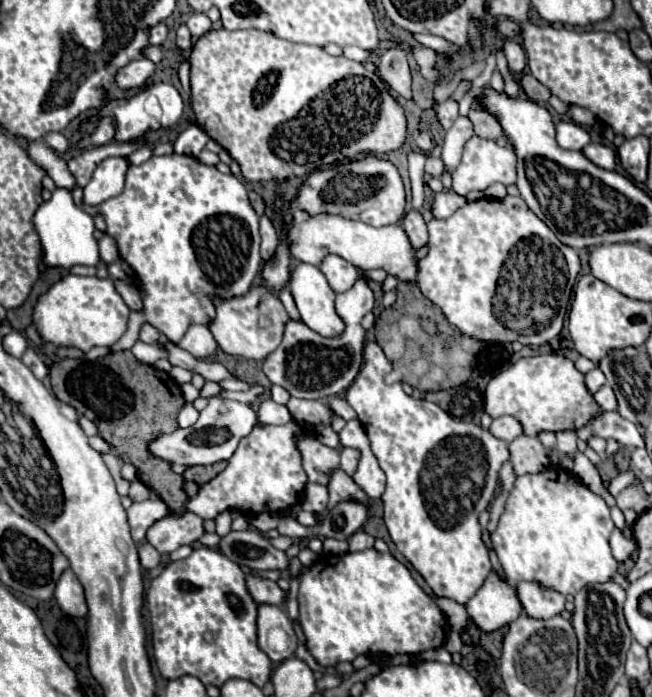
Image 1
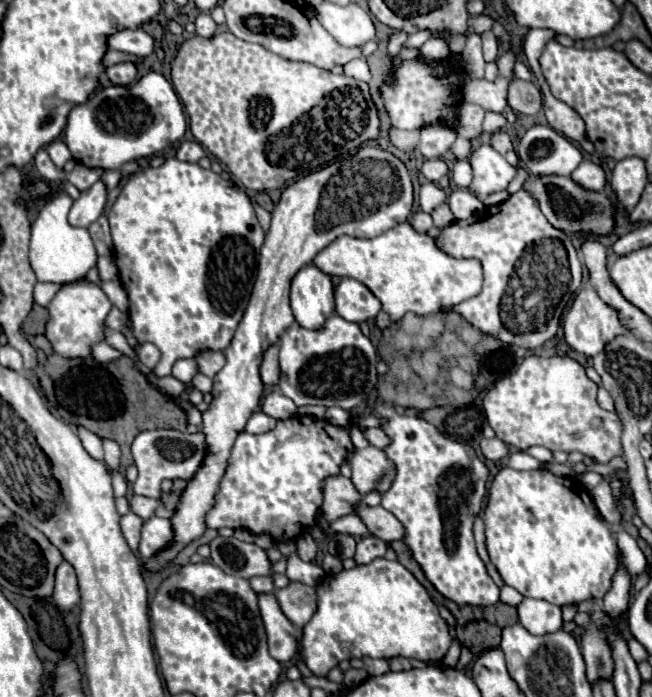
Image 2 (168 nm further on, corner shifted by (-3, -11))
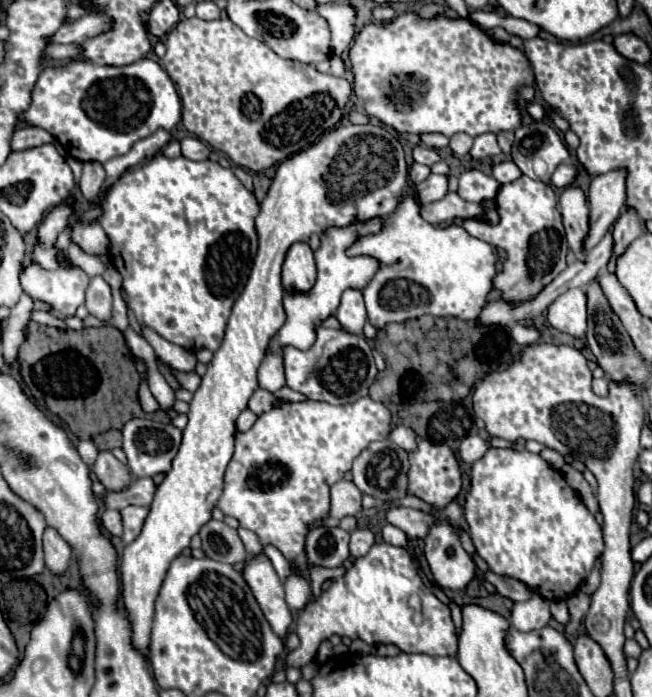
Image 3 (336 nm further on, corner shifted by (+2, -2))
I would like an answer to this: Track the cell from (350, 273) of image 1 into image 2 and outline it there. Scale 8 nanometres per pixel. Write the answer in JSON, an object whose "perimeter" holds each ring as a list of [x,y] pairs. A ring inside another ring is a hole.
{"perimeter":[[[340,278],[334,288],[334,298],[336,314],[350,322],[370,320],[382,310],[380,300],[376,300],[376,296],[354,278]]]}

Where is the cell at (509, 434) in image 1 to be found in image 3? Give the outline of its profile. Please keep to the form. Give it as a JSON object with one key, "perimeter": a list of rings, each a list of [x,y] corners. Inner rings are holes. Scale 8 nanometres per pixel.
{"perimeter":[[[471,435],[465,437],[457,449],[459,459],[463,459],[465,463],[475,463],[477,459],[481,459],[485,455],[485,451],[489,449],[489,443],[485,439],[481,439],[479,435]]]}

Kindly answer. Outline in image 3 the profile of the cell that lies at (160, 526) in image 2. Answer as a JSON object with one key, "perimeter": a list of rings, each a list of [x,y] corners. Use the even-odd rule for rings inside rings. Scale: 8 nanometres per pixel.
{"perimeter":[[[129,505],[129,507],[119,511],[121,519],[123,519],[123,535],[121,535],[121,539],[125,543],[131,543],[139,535],[139,531],[143,527],[143,519],[147,517],[147,511],[149,511],[147,507],[135,507],[135,505]]]}

